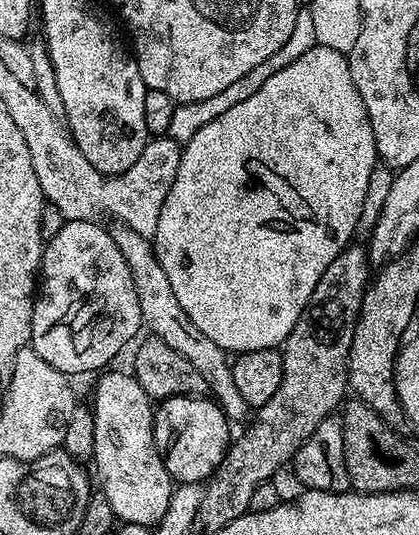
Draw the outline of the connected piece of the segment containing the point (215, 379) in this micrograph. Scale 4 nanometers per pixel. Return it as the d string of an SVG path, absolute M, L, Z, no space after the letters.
M121 224L111 225L109 232L116 248L120 248L120 256L124 256L128 264L140 304L143 327L153 337L164 340L164 344L169 344L174 351L180 352L180 356L184 356L184 360L188 360L188 364L192 364L192 368L196 368L196 372L204 376L209 397L217 402L231 423L245 423L252 408L246 403L244 396L240 396L236 380L232 380L232 362L227 351L212 344L212 340L208 340L208 336L204 336L204 332L200 332L200 328L196 328L196 324L188 320L188 312L180 308L180 300L176 300L176 292L172 292L172 283L164 273L164 268L160 268L160 260L155 255L151 239L140 236L140 232L132 232L132 228Z

